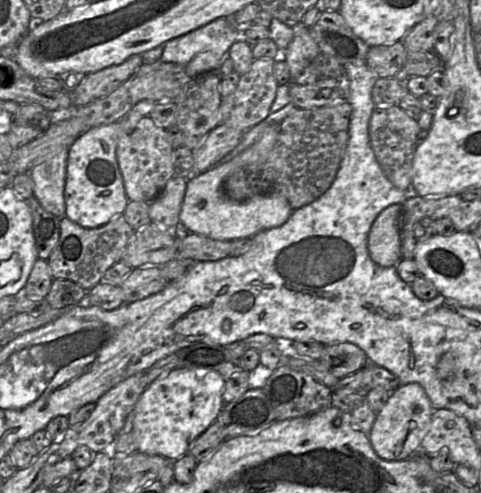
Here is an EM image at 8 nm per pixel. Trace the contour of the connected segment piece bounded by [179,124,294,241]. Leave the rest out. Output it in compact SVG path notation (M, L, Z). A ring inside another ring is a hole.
M279 124L270 125L266 128L258 141L244 150L232 160L217 164L211 169L191 176L187 179L187 187L179 214L179 222L194 234L207 236L220 241L233 241L242 238L251 238L258 232L283 225L294 211L288 200L279 194L257 194L244 201L235 201L228 198L223 192L223 183L232 173L248 165L262 165L268 158L277 139Z

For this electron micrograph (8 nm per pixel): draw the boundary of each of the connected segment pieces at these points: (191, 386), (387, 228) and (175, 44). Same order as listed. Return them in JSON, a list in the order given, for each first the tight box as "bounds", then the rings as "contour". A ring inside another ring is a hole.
[{"bounds":[131,368,225,461],"contour":[[[176,368],[150,383],[132,411],[131,433],[137,443],[137,451],[148,455],[159,455],[170,461],[186,455],[193,441],[217,420],[224,406],[222,393],[225,382],[218,372],[212,370]]]},{"bounds":[368,204,402,267],"contour":[[[402,204],[386,207],[373,222],[368,234],[368,252],[374,263],[391,267],[402,259],[400,245],[400,214]]]},{"bounds":[160,17,242,66],"contour":[[[231,17],[217,18],[163,45],[160,61],[186,66],[200,52],[210,51],[220,59],[220,65],[234,42],[241,38],[242,26],[233,24]]]}]

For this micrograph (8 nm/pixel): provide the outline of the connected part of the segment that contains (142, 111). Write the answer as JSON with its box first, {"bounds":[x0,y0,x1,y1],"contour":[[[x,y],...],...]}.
{"bounds":[64,100,156,228],"contour":[[[142,100],[138,102],[121,120],[89,129],[81,134],[68,148],[66,181],[64,189],[65,217],[84,228],[98,228],[113,218],[122,215],[129,202],[123,184],[122,175],[116,158],[117,143],[125,131],[133,127],[142,117],[149,116],[156,102]]]}

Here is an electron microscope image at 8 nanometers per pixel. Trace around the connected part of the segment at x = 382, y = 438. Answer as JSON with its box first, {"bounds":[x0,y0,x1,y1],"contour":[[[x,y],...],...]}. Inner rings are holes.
{"bounds":[368,383,433,461],"contour":[[[407,383],[396,388],[384,407],[376,413],[375,422],[368,434],[377,455],[385,460],[398,461],[417,454],[431,425],[433,411],[431,401],[419,383]]]}

